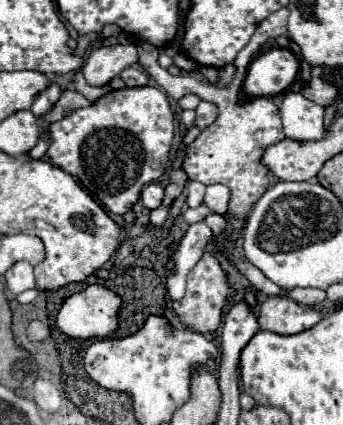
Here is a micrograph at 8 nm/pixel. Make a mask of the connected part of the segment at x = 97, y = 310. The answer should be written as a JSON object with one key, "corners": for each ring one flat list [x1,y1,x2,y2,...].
{"corners":[[91,284,85,290,71,294,63,300,61,310,57,314,57,328,75,340,89,340,89,338,105,338,111,336,119,326,119,310,121,310,121,298,111,292,109,288,101,284]]}

